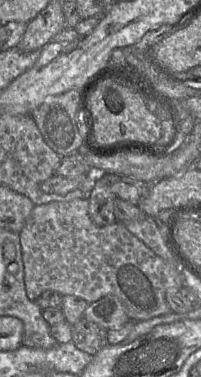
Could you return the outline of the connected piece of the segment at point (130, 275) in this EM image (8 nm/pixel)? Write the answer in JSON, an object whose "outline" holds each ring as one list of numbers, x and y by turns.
{"outline":[[88,199,34,206,19,233,28,299,36,302,46,290,55,291,61,296,80,297,88,303,112,295,123,304,131,321,145,321,172,312,165,294,170,288,183,288,182,271,177,264,158,256,119,221,102,227,95,225,89,217,88,208]]}

